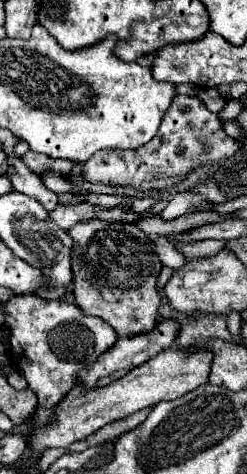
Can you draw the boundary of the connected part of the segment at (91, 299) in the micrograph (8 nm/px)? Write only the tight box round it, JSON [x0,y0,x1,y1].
[69,221,161,337]

